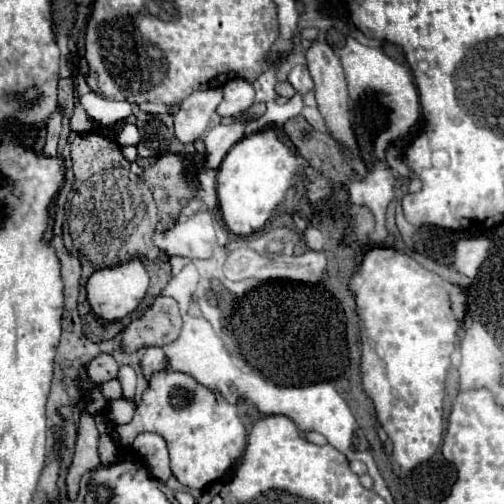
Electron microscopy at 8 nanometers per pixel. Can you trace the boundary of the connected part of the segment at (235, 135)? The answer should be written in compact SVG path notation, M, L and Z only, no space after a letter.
M237 120L233 124L219 124L205 134L205 138L203 138L205 150L207 150L205 164L209 168L219 168L219 164L225 158L225 154L229 152L229 148L245 136L247 124L249 124L247 120Z

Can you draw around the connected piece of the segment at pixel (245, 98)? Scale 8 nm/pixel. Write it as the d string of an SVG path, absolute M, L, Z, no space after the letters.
M235 78L225 84L225 98L217 106L217 114L223 118L225 116L239 116L241 112L245 112L253 104L253 100L255 100L253 86L243 78Z

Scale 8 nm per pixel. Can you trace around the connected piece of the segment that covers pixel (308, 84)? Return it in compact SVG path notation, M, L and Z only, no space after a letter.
M295 66L289 72L289 82L299 94L307 94L307 92L313 90L313 80L311 80L311 74L309 74L307 66Z

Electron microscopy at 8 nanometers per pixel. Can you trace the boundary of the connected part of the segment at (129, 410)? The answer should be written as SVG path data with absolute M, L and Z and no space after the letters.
M119 398L119 400L109 402L107 410L109 410L109 418L111 418L115 424L127 424L127 422L131 422L131 418L133 418L135 406L133 406L129 400Z

